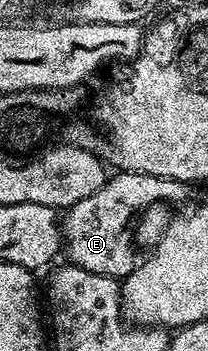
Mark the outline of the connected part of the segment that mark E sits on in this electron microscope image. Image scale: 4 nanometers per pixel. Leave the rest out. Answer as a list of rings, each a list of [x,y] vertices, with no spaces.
[[[123,171],[106,178],[103,186],[91,197],[83,197],[64,212],[60,220],[64,254],[69,254],[68,262],[74,267],[82,267],[91,273],[106,275],[121,281],[135,266],[133,251],[125,240],[125,230],[133,218],[140,216],[150,207],[181,203],[191,191],[190,184],[171,181],[163,177],[151,177],[147,173]]]

